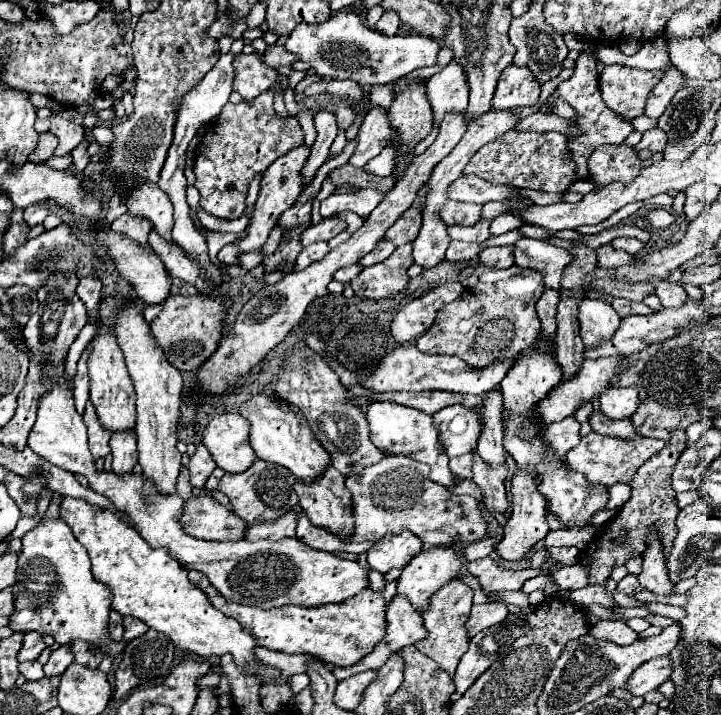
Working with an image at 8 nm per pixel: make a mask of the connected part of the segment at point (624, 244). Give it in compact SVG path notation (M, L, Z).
M629 237L613 239L613 241L611 241L611 245L613 245L615 249L623 249L623 251L627 251L629 255L639 255L639 253L641 253L641 249L645 247L645 243L641 243L639 239L629 239Z

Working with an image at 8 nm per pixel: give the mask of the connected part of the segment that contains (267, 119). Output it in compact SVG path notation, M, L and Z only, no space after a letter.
M273 91L253 101L227 103L217 119L205 127L195 149L195 187L201 193L199 207L213 217L239 219L245 211L245 197L251 179L263 173L275 159L303 143L303 131L295 117L279 117L273 109Z

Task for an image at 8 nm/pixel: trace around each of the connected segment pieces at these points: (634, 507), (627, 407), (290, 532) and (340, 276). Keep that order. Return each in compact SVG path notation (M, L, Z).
M683 429L671 431L671 439L665 443L665 447L653 455L645 465L641 465L641 469L637 469L637 473L629 483L631 485L629 501L621 507L617 517L613 517L613 521L605 527L605 531L597 539L593 539L593 543L589 543L587 551L581 555L581 563L591 567L591 575L589 575L591 585L603 585L613 565L623 565L631 555L643 555L645 537L651 527L657 527L657 533L665 543L665 555L669 555L673 547L673 539L677 535L675 517L679 513L675 491L671 487L671 474L685 447L687 447L685 431Z
M609 387L601 397L601 411L609 419L629 419L639 407L639 395L635 389Z
M289 511L285 517L271 521L271 523L257 523L247 529L245 539L249 541L259 541L259 539L285 539L285 537L295 537L295 525L297 525L297 513Z
M355 263L355 265L349 265L349 267L341 267L341 269L333 275L333 279L335 279L335 281L341 281L341 283L349 283L349 281L355 279L361 271L363 271L363 267L361 267L359 263Z

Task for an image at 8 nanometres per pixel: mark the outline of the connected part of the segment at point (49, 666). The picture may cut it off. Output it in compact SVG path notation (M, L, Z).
M61 645L57 651L51 653L49 661L45 663L45 675L47 677L55 677L55 675L61 675L71 663L73 663L73 653L69 651L69 645Z

